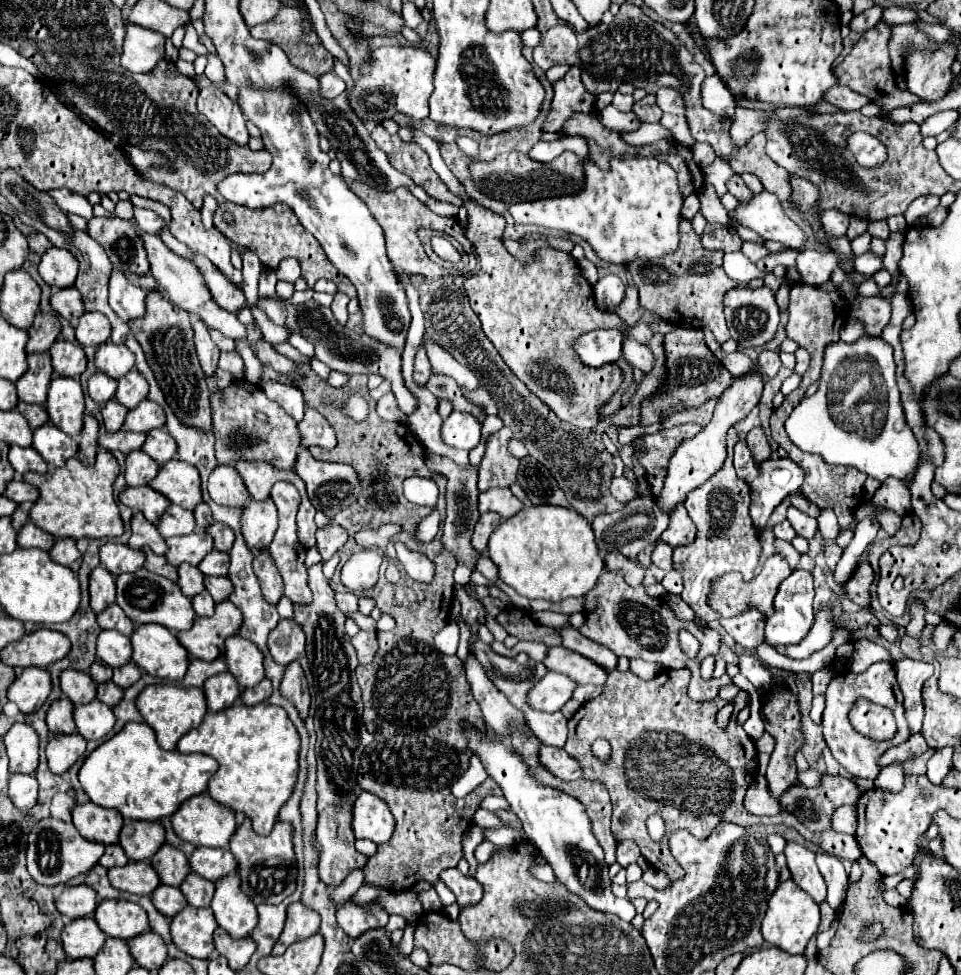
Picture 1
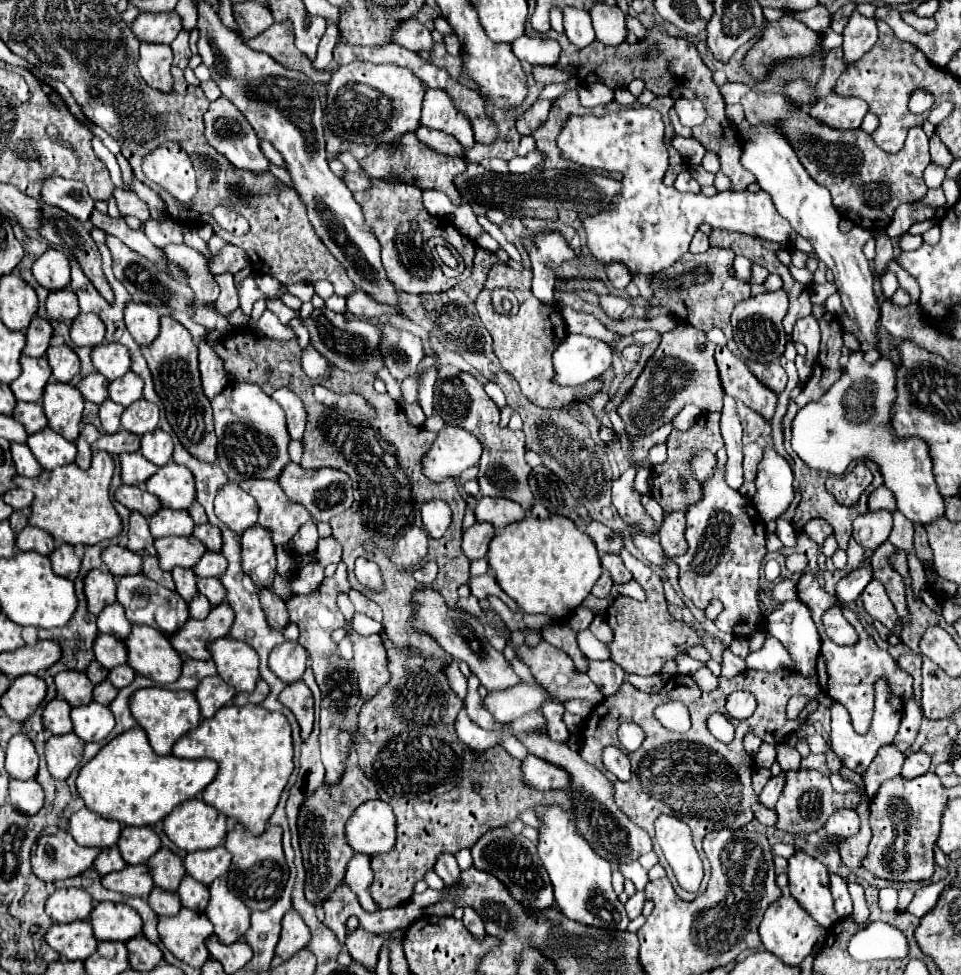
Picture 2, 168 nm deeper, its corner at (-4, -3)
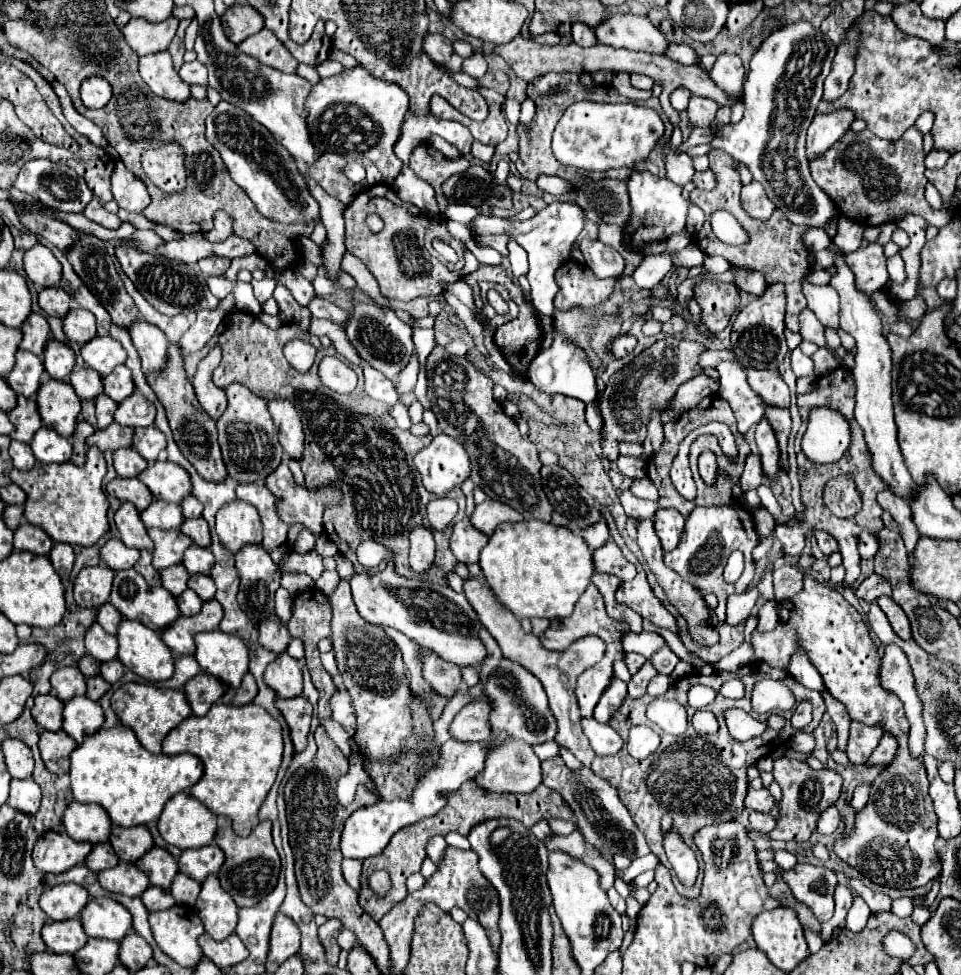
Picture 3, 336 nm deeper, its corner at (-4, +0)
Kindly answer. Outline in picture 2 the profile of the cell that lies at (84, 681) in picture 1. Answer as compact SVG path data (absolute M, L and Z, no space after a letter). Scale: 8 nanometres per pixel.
M61 671L55 675L57 691L63 699L69 701L71 707L81 707L93 701L93 689L95 685L87 677L87 673L81 671Z

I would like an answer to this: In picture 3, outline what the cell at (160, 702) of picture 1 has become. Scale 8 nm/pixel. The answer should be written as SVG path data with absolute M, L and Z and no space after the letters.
M135 682L123 684L113 692L111 708L117 714L119 722L131 728L141 746L153 754L161 752L161 742L169 734L169 730L173 730L177 724L181 724L185 718L191 716L191 708L181 690L157 688L153 684L135 684Z

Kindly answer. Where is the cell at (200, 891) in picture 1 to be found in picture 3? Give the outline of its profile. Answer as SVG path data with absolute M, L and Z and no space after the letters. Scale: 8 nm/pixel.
M179 872L175 876L169 892L171 892L171 896L175 898L177 904L189 904L189 906L193 906L197 896L199 896L199 892L201 892L201 884L197 884L195 880L191 880L189 876Z

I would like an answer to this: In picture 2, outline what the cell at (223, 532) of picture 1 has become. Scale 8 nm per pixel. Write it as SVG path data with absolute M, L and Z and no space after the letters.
M205 523L205 525L199 525L199 527L195 527L195 531L193 531L193 535L209 549L209 551L221 551L221 547L223 547L223 537L221 537L221 529L219 527L215 527L215 525L211 525L211 523Z

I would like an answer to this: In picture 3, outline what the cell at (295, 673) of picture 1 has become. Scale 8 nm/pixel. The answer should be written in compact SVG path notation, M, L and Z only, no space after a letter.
M297 696L295 700L277 700L275 706L287 720L295 752L301 752L307 746L307 734L311 724L311 704L303 696Z

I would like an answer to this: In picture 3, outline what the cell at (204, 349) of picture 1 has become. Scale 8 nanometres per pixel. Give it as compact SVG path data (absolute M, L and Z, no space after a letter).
M213 346L211 352L199 362L197 366L197 374L193 378L193 388L195 388L195 396L201 404L201 408L213 418L219 420L221 414L227 408L227 398L225 398L225 390L219 390L213 382L211 382L211 374L213 368L217 368L217 364L221 362L221 348Z

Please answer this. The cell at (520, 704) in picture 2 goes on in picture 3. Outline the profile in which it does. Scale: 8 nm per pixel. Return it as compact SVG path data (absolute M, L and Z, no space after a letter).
M485 696L469 702L461 708L461 712L453 718L449 726L449 734L459 742L481 742L489 736L489 702Z

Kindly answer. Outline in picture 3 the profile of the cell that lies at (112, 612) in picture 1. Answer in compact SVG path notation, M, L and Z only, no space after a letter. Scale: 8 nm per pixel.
M107 602L97 610L97 622L105 628L105 632L115 634L117 632L117 624L121 622L121 614L117 612L117 608L113 608L113 604Z

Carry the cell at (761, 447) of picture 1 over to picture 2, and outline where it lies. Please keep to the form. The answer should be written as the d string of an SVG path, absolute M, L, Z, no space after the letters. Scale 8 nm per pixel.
M749 443L743 447L743 471L745 471L745 481L753 481L757 475L757 465L763 459L763 447L759 443Z

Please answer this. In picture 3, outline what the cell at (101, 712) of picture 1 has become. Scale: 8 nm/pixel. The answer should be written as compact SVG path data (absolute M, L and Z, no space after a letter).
M77 696L69 702L65 702L61 728L71 738L75 738L79 744L85 736L91 736L97 730L101 730L103 722L105 722L105 718L103 718L103 710L101 710L99 702L93 702L87 696Z

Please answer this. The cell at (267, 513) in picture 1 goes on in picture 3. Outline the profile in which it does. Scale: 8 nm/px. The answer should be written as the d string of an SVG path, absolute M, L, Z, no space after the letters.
M249 544L241 550L241 554L235 554L235 568L239 574L237 602L239 602L241 610L247 614L247 618L255 626L259 626L267 620L273 620L273 616L275 616L275 590L279 588L279 580L281 580L279 566L261 548L261 544Z

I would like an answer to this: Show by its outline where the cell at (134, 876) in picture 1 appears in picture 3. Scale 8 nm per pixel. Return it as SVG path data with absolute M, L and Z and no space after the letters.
M119 862L115 868L107 868L99 874L99 884L115 894L141 896L149 888L149 878L135 866Z

